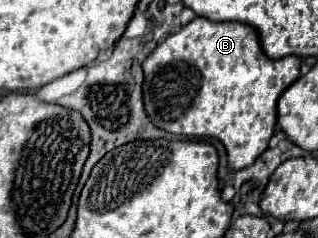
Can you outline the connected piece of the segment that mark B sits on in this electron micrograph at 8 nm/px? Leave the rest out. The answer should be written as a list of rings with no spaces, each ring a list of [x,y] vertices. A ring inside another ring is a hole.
[[[196,16],[192,22],[180,28],[180,32],[168,36],[158,48],[144,60],[144,108],[150,122],[170,134],[188,136],[194,140],[216,138],[224,144],[228,154],[228,170],[238,172],[250,166],[258,154],[268,148],[268,140],[276,128],[276,102],[280,94],[300,76],[300,58],[286,56],[282,60],[270,60],[260,50],[256,30],[240,22],[212,22]]]

